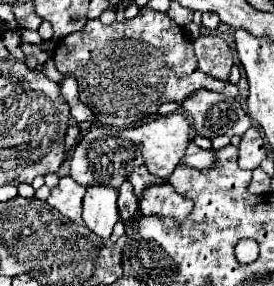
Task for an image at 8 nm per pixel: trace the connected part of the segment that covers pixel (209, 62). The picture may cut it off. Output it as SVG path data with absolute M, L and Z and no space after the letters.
M201 35L193 43L199 69L215 79L229 79L233 67L233 55L229 45L219 35Z

